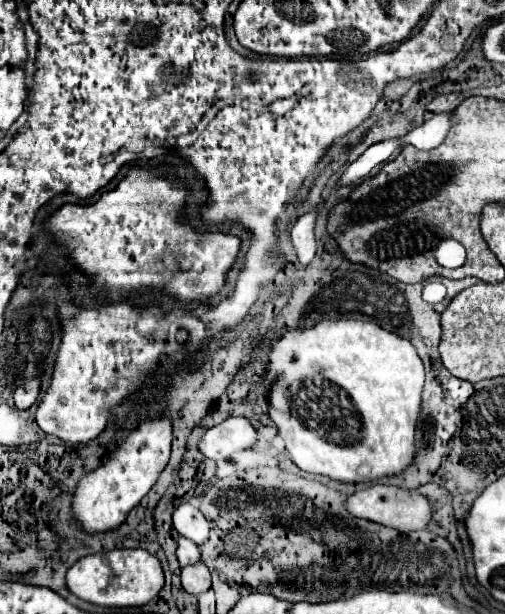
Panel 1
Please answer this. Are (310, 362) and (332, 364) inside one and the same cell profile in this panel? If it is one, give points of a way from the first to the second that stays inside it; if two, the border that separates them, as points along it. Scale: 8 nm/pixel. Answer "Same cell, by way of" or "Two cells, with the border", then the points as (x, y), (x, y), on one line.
Same cell, by way of (321, 361)

